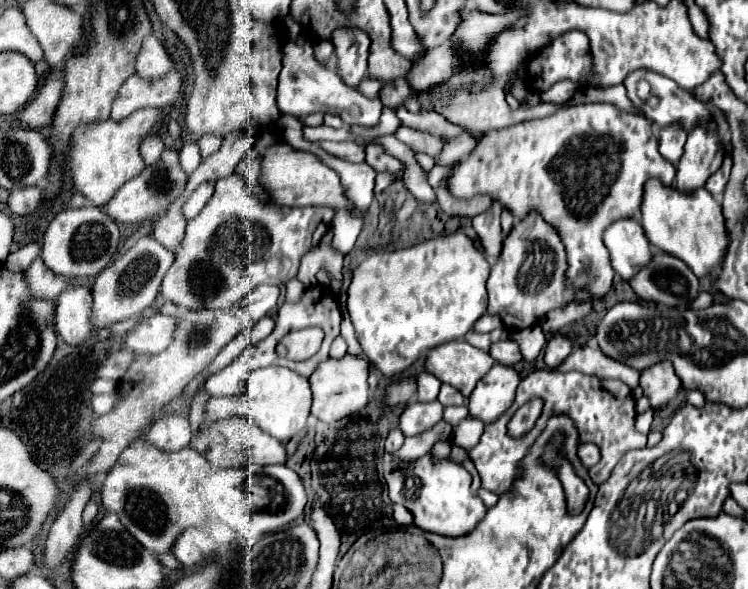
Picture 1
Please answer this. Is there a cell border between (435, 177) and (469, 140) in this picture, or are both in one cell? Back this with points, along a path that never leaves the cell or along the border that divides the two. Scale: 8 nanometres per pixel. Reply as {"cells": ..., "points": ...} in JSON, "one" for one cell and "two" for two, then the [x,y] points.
{"cells":"two","points":[[435,163],[448,165],[454,163],[455,161],[460,162]]}

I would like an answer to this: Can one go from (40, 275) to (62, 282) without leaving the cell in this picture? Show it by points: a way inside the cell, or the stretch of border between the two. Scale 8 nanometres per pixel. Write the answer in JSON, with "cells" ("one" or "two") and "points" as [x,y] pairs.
{"cells":"one","points":[[45,284]]}

